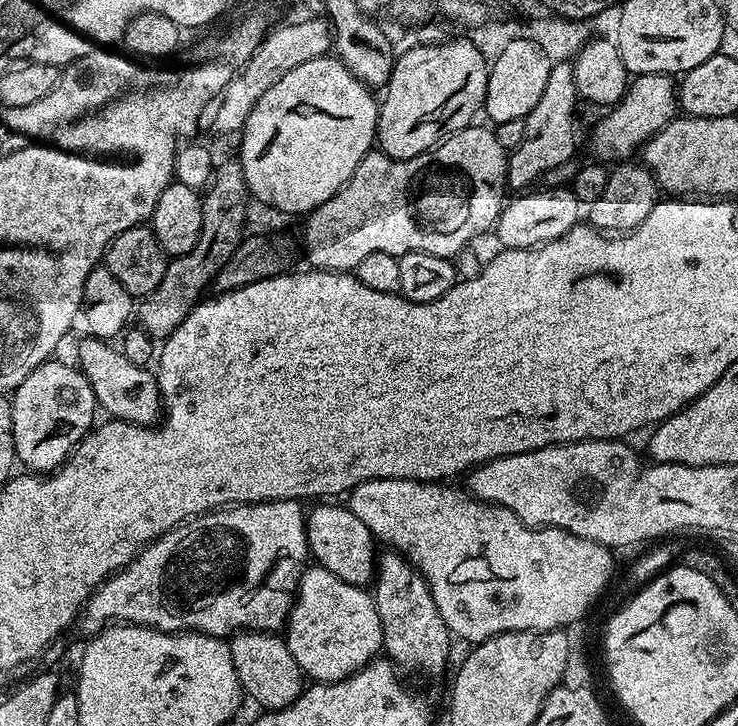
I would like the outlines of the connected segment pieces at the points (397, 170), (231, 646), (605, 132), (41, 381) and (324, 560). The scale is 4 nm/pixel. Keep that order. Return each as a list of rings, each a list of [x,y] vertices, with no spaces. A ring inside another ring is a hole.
[[[469,126],[447,136],[429,152],[409,160],[392,160],[387,154],[373,150],[358,162],[354,174],[322,206],[307,213],[302,236],[302,252],[308,255],[313,269],[329,272],[352,272],[370,254],[390,254],[402,257],[411,252],[438,254],[449,258],[479,238],[483,232],[491,233],[506,203],[509,153],[498,146],[498,138],[491,127]]]
[[[241,630],[228,640],[228,649],[230,658],[234,658],[234,674],[238,674],[241,693],[261,704],[261,709],[289,708],[304,691],[306,677],[298,662],[294,662],[283,635],[268,630]]]
[[[646,74],[635,77],[624,91],[624,97],[611,105],[592,132],[592,152],[600,162],[624,162],[631,152],[639,153],[656,132],[662,131],[678,112],[678,88],[673,77]]]
[[[49,358],[44,363],[39,364],[30,375],[25,378],[18,387],[13,388],[10,393],[10,403],[12,405],[12,433],[14,434],[14,446],[16,447],[16,459],[22,465],[25,464],[27,471],[32,474],[47,474],[55,472],[65,460],[71,456],[72,451],[80,445],[81,440],[92,431],[94,425],[97,423],[96,412],[98,413],[98,405],[96,402],[96,395],[94,390],[90,386],[90,382],[84,377],[83,372],[80,371],[79,367],[75,363],[63,364],[62,361],[56,360],[57,358]]]
[[[320,502],[312,507],[306,512],[308,551],[311,559],[319,567],[330,570],[330,574],[338,574],[342,582],[371,585],[376,574],[378,541],[366,526],[366,522],[362,522],[358,514],[354,514],[340,502]],[[316,506],[317,508],[312,508]]]

